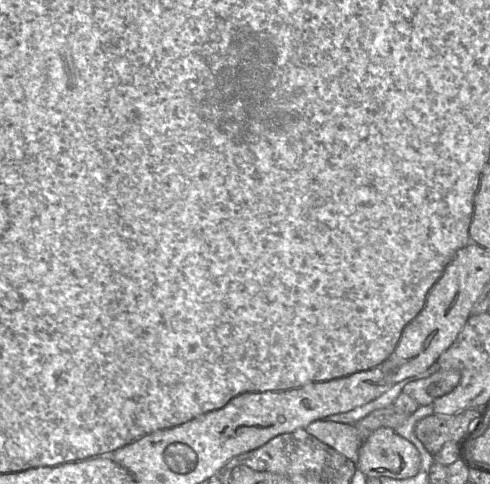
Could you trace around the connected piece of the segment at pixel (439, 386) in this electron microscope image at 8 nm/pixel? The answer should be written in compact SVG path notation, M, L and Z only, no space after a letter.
M439 370L427 378L408 383L402 392L415 399L420 406L429 405L436 398L451 392L460 379L458 370Z

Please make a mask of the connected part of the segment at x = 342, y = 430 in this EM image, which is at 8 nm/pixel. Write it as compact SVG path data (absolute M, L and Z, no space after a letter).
M320 419L311 422L305 430L357 464L363 442L354 425Z

